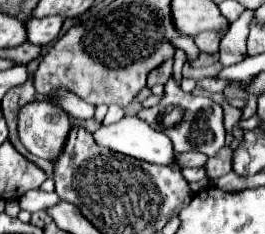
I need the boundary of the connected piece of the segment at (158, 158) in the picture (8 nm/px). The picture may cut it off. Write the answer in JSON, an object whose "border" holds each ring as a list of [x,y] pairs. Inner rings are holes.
{"border":[[[138,106],[135,112],[128,112],[128,109],[123,120],[111,124],[111,126],[101,126],[93,136],[95,142],[99,142],[99,146],[107,146],[109,150],[127,154],[131,158],[139,158],[151,164],[165,164],[165,166],[173,166],[177,168],[177,152],[173,150],[173,142],[167,134],[163,134],[161,130],[149,126],[145,120],[137,118],[136,114],[142,106]]]}

